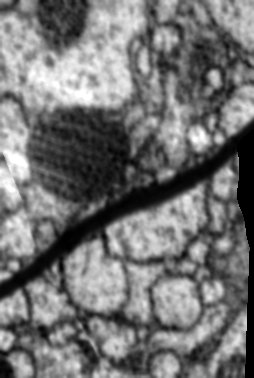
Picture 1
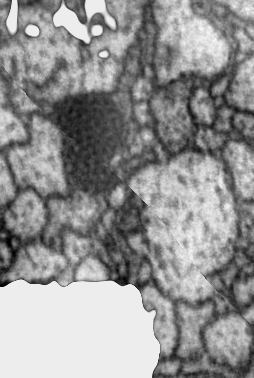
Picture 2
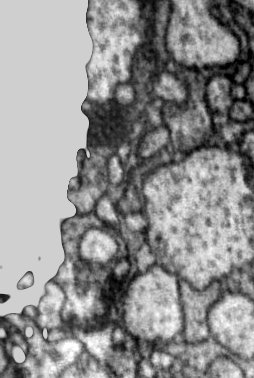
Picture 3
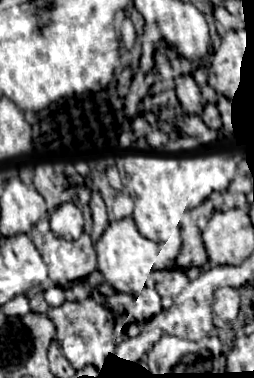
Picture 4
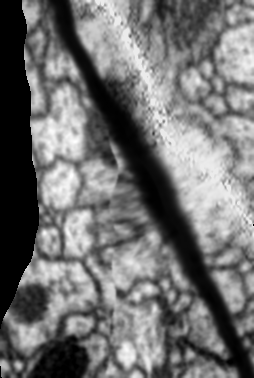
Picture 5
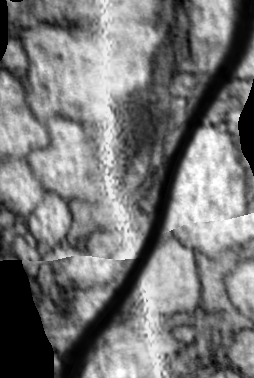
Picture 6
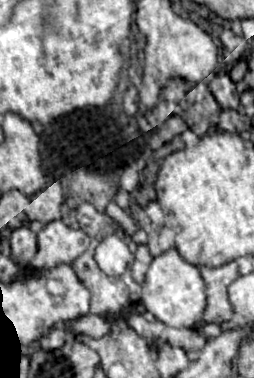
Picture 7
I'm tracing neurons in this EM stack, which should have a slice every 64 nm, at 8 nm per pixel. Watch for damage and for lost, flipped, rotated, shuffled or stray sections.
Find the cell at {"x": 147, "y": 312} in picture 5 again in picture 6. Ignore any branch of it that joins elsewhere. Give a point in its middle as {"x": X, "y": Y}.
{"x": 133, "y": 361}

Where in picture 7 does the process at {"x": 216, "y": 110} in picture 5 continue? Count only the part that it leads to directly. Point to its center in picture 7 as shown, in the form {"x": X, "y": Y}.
{"x": 247, "y": 107}

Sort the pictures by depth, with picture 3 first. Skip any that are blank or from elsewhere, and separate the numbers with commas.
3, 6, 2, 7, 4, 1, 5

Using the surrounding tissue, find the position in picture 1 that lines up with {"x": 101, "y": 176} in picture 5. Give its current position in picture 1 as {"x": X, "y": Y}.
{"x": 39, "y": 197}

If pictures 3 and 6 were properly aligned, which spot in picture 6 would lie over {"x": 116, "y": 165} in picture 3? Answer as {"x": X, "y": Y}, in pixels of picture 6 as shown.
{"x": 138, "y": 166}

